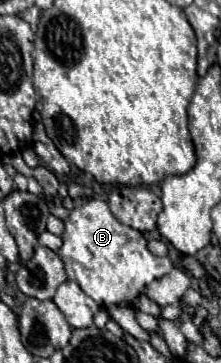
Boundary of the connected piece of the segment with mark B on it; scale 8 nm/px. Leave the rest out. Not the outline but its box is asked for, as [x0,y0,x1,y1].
[57,200,173,308]

